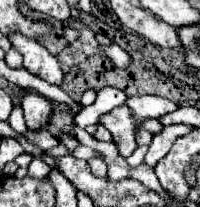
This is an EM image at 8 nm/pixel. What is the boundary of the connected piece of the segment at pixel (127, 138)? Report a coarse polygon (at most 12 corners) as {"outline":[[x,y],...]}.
{"outline":[[126,104],[116,106],[100,122],[110,130],[124,158],[137,148],[138,130],[158,134],[160,120],[136,122]]}

